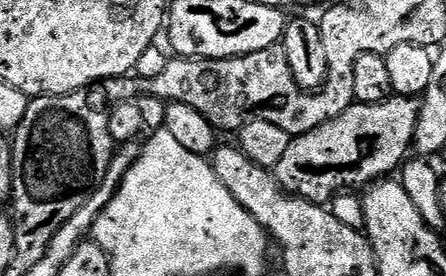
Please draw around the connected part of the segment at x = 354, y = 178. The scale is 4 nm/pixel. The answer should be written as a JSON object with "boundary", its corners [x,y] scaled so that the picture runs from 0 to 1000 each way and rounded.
{"boundary":[[[881,341],[857,377],[783,373],[771,406],[758,413],[758,428],[733,435],[686,486],[655,496],[650,529],[641,529],[641,558],[632,558],[632,587],[623,587],[614,612],[614,649],[646,707],[670,710],[677,725],[697,725],[704,739],[726,746],[774,688],[805,685],[805,667],[832,674],[854,645],[877,641],[917,562],[913,551],[924,536],[939,409],[942,362],[922,348]]]}

